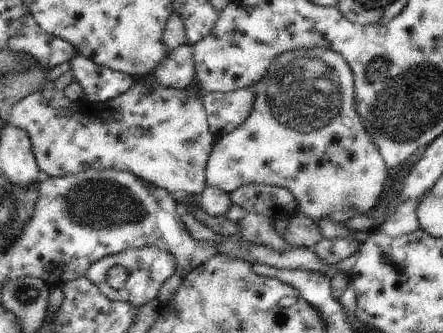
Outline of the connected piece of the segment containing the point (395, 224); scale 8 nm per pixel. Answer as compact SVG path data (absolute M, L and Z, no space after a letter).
M426 194L412 200L408 199L400 204L398 210L383 224L374 227L373 231L382 232L392 238L416 232L421 227L417 217L417 206L425 196Z

